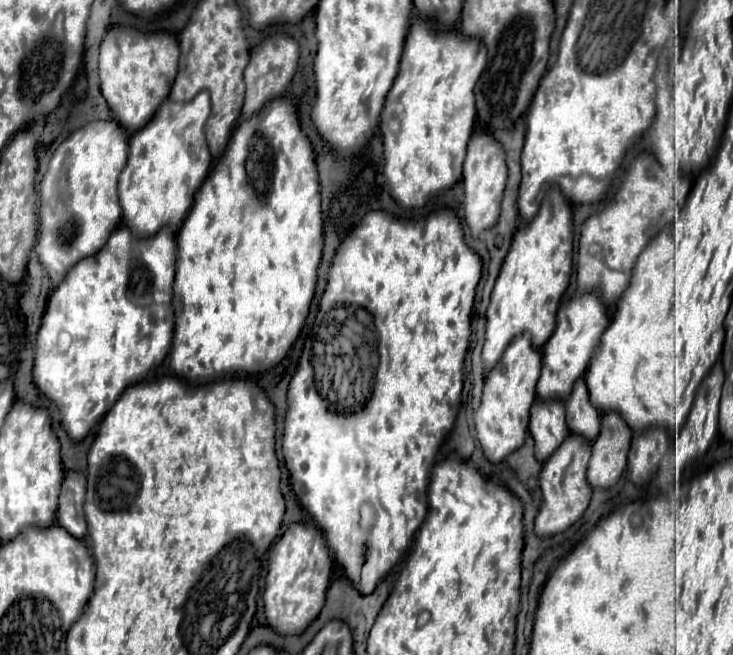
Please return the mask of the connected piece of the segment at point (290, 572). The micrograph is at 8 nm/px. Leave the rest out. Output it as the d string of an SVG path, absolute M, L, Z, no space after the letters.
M292 524L268 550L268 574L262 594L268 626L286 636L302 634L320 614L330 582L330 550L314 524Z

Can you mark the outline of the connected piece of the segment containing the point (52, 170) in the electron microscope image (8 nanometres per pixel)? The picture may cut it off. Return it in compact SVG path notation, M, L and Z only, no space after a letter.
M94 120L78 128L54 152L48 172L40 182L40 238L36 246L36 254L54 286L58 286L66 272L82 258L100 252L110 234L120 224L122 208L118 206L118 176L126 166L126 156L128 136L122 134L122 126L118 126L114 120Z

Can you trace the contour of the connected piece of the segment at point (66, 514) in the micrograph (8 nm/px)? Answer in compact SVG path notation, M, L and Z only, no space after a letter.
M66 472L60 492L60 508L58 508L58 524L78 540L86 536L86 516L84 516L84 492L86 492L86 476L82 472Z

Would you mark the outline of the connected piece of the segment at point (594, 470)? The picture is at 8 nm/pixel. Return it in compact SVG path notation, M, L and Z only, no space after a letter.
M616 412L602 416L600 436L592 444L592 456L588 464L588 482L594 488L612 488L618 482L626 468L630 440L632 430Z

